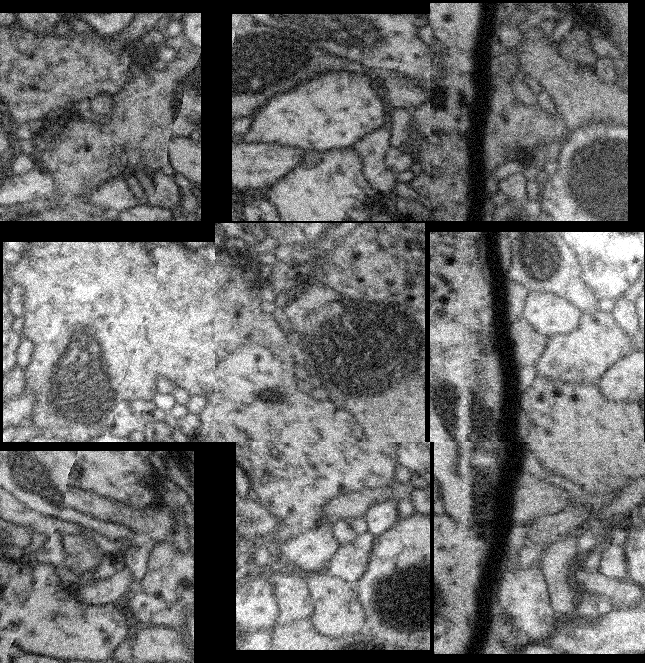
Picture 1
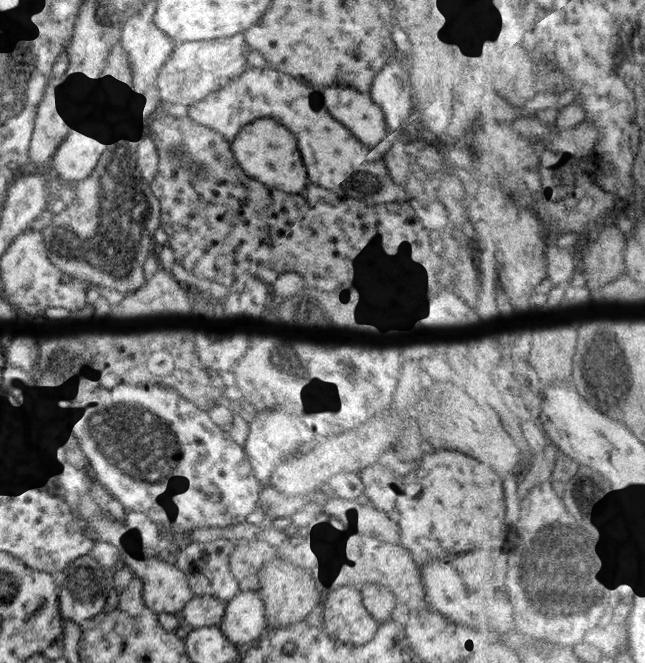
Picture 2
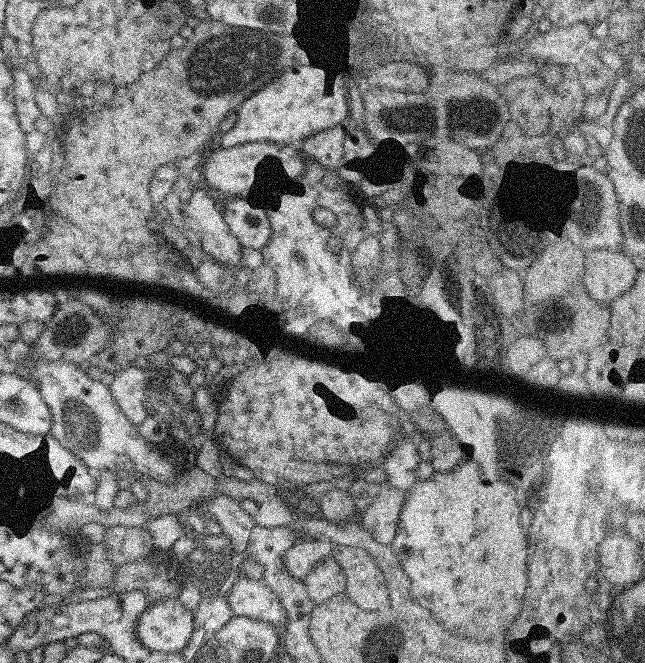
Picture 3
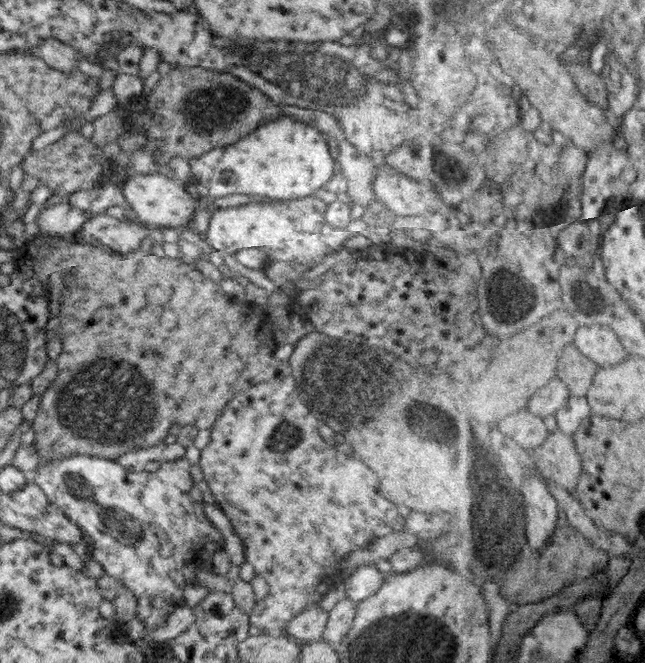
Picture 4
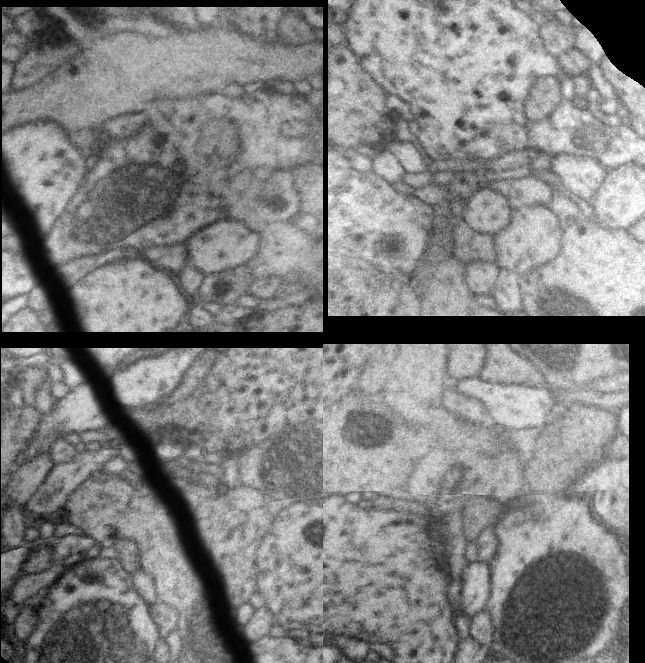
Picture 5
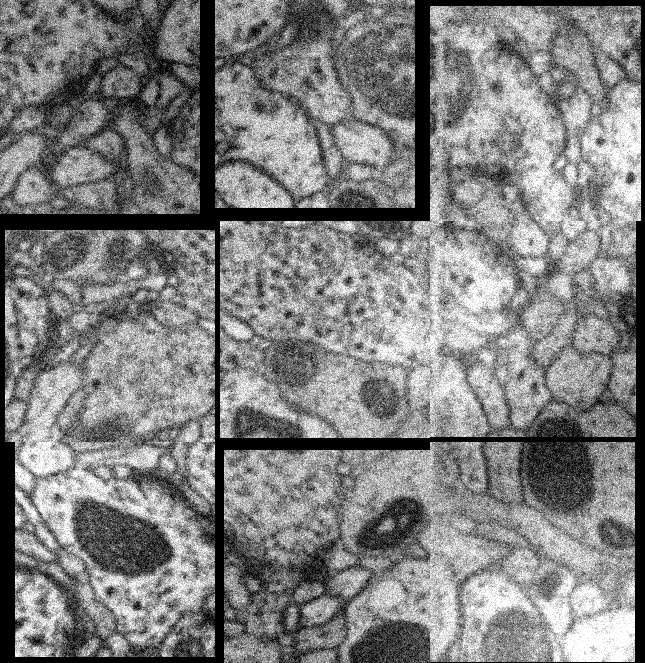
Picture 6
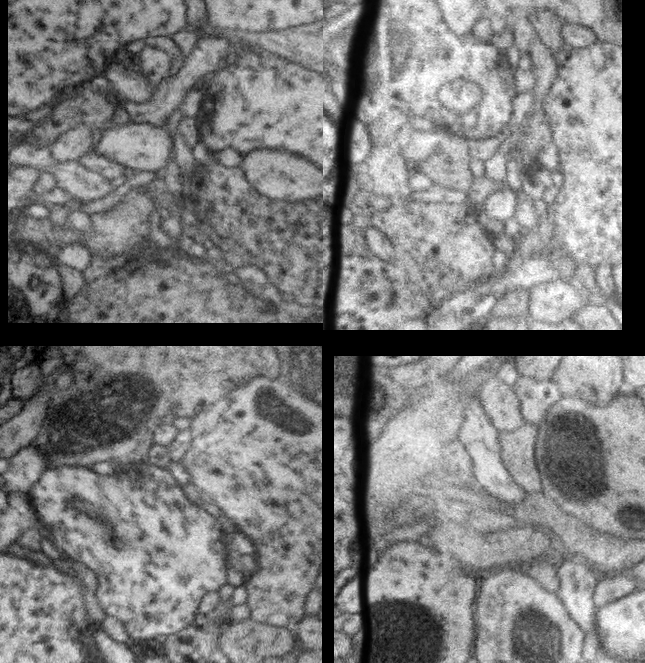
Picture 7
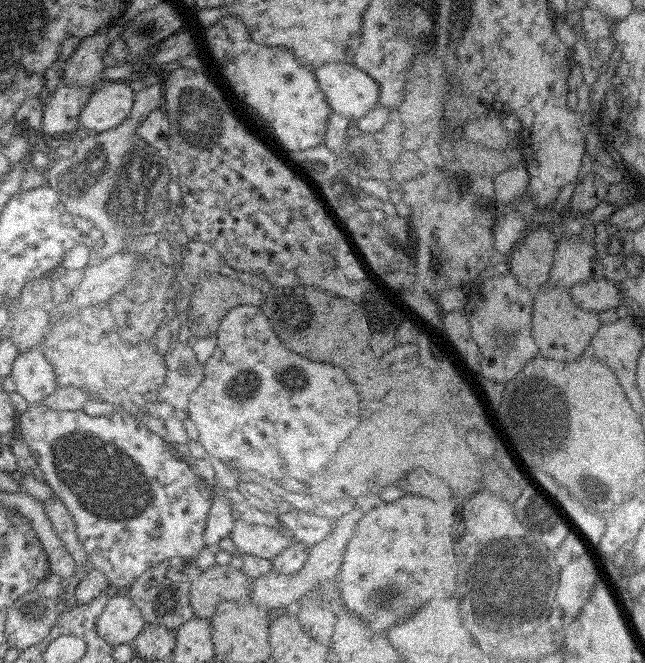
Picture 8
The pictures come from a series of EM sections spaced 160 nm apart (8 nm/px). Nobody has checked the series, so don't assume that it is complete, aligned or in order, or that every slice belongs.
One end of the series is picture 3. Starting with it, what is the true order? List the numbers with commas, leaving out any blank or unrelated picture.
3, 1, 4, 5, 7, 6, 8, 2

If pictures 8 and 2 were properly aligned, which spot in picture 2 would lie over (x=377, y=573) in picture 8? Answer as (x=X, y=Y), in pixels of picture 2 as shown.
(x=422, y=533)

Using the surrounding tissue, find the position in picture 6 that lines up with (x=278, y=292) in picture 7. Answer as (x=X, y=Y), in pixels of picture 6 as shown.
(x=264, y=321)

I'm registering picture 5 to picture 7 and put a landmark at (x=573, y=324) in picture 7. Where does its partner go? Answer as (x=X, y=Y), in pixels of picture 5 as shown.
(x=518, y=211)

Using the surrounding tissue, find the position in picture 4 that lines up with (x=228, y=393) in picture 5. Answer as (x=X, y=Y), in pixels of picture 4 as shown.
(x=332, y=279)

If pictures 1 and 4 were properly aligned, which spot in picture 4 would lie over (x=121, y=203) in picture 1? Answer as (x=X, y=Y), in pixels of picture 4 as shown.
(x=123, y=220)

